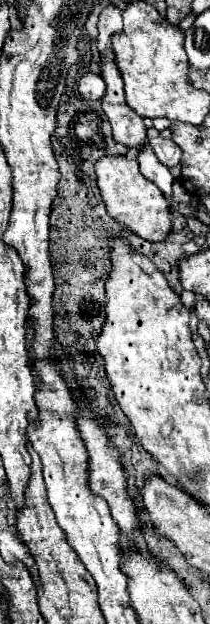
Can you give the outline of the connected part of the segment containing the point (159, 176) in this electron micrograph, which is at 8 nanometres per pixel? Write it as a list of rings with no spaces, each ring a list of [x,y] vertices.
[[[147,143],[141,147],[137,161],[139,161],[141,173],[161,189],[161,193],[163,193],[165,199],[169,201],[169,209],[175,211],[175,201],[173,201],[173,193],[171,193],[173,175],[169,173],[169,169],[163,167],[163,163],[159,163],[157,155],[151,151],[151,147],[149,147]]]

